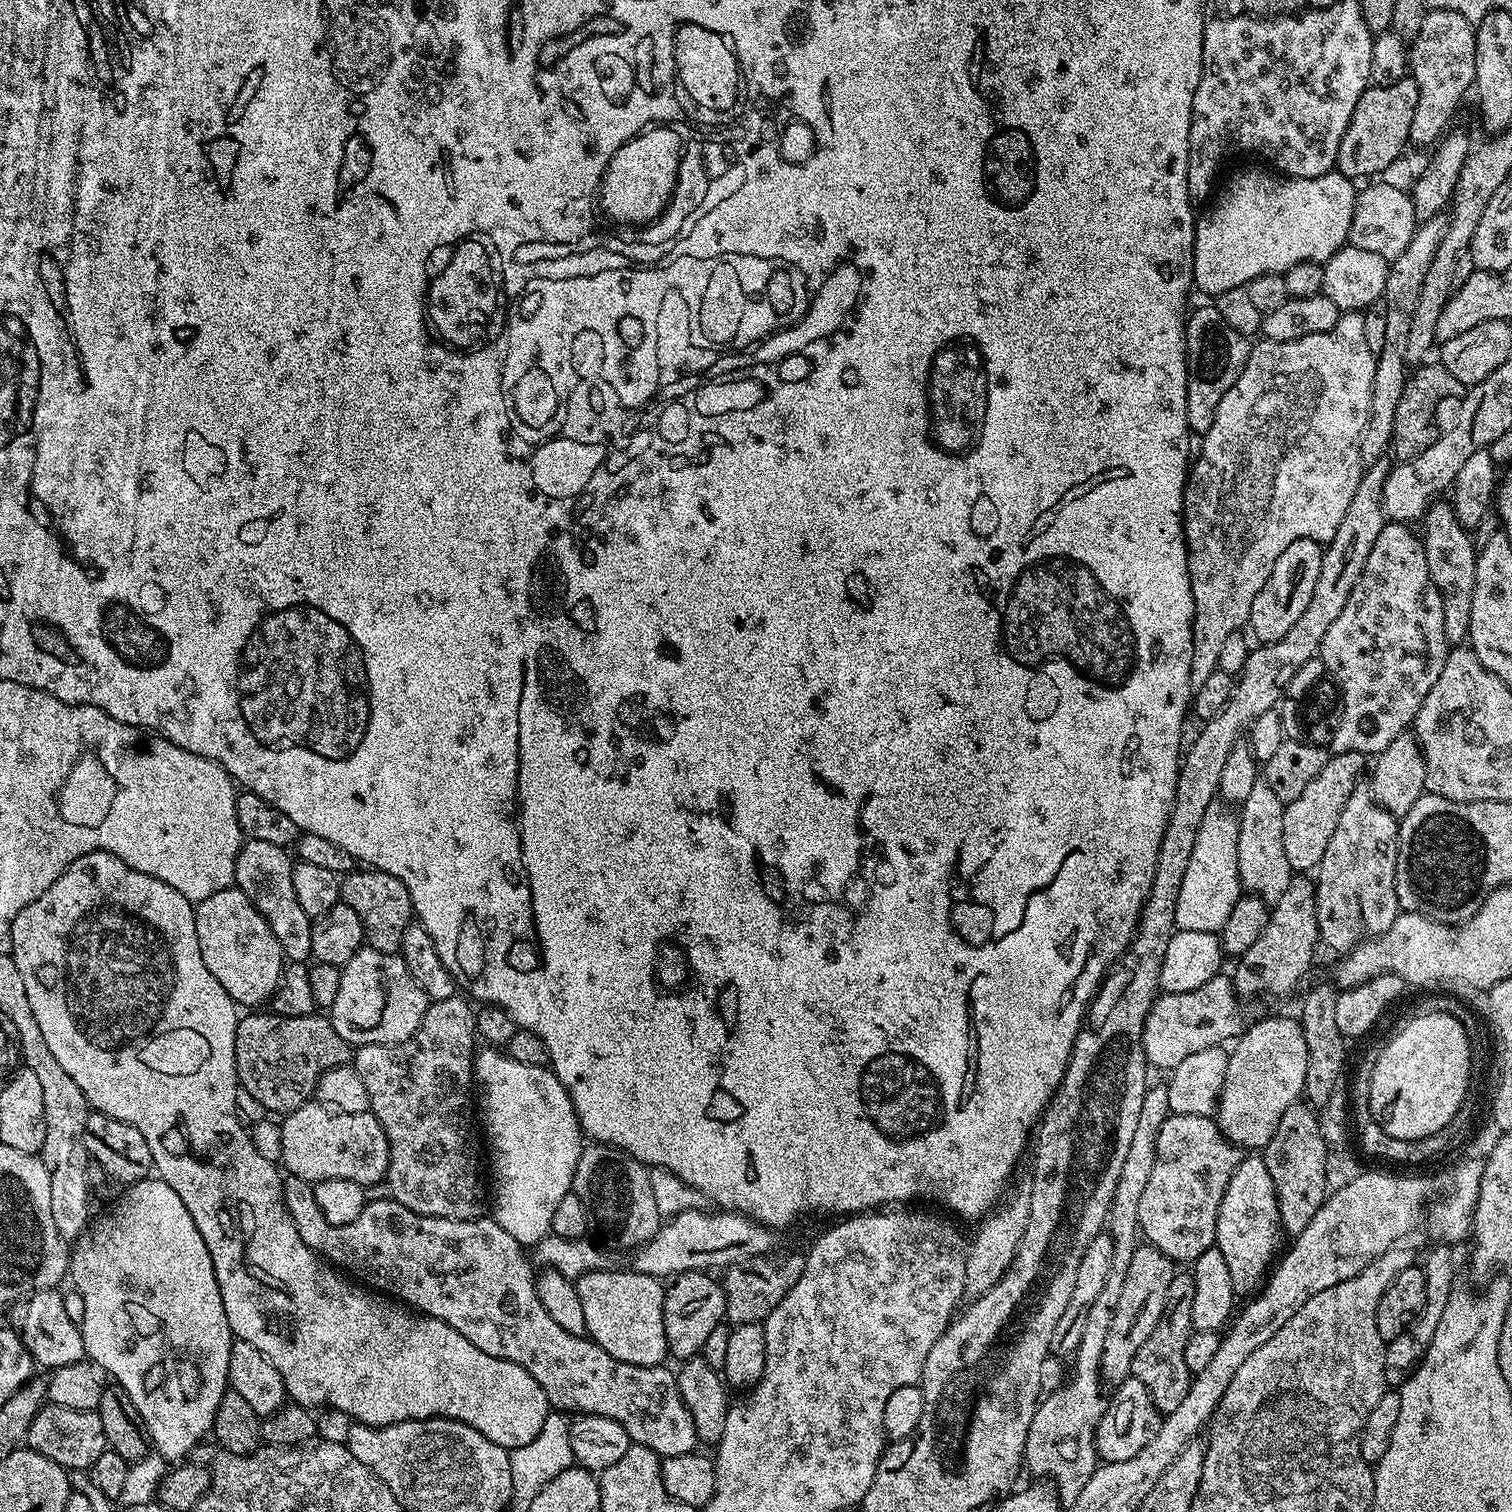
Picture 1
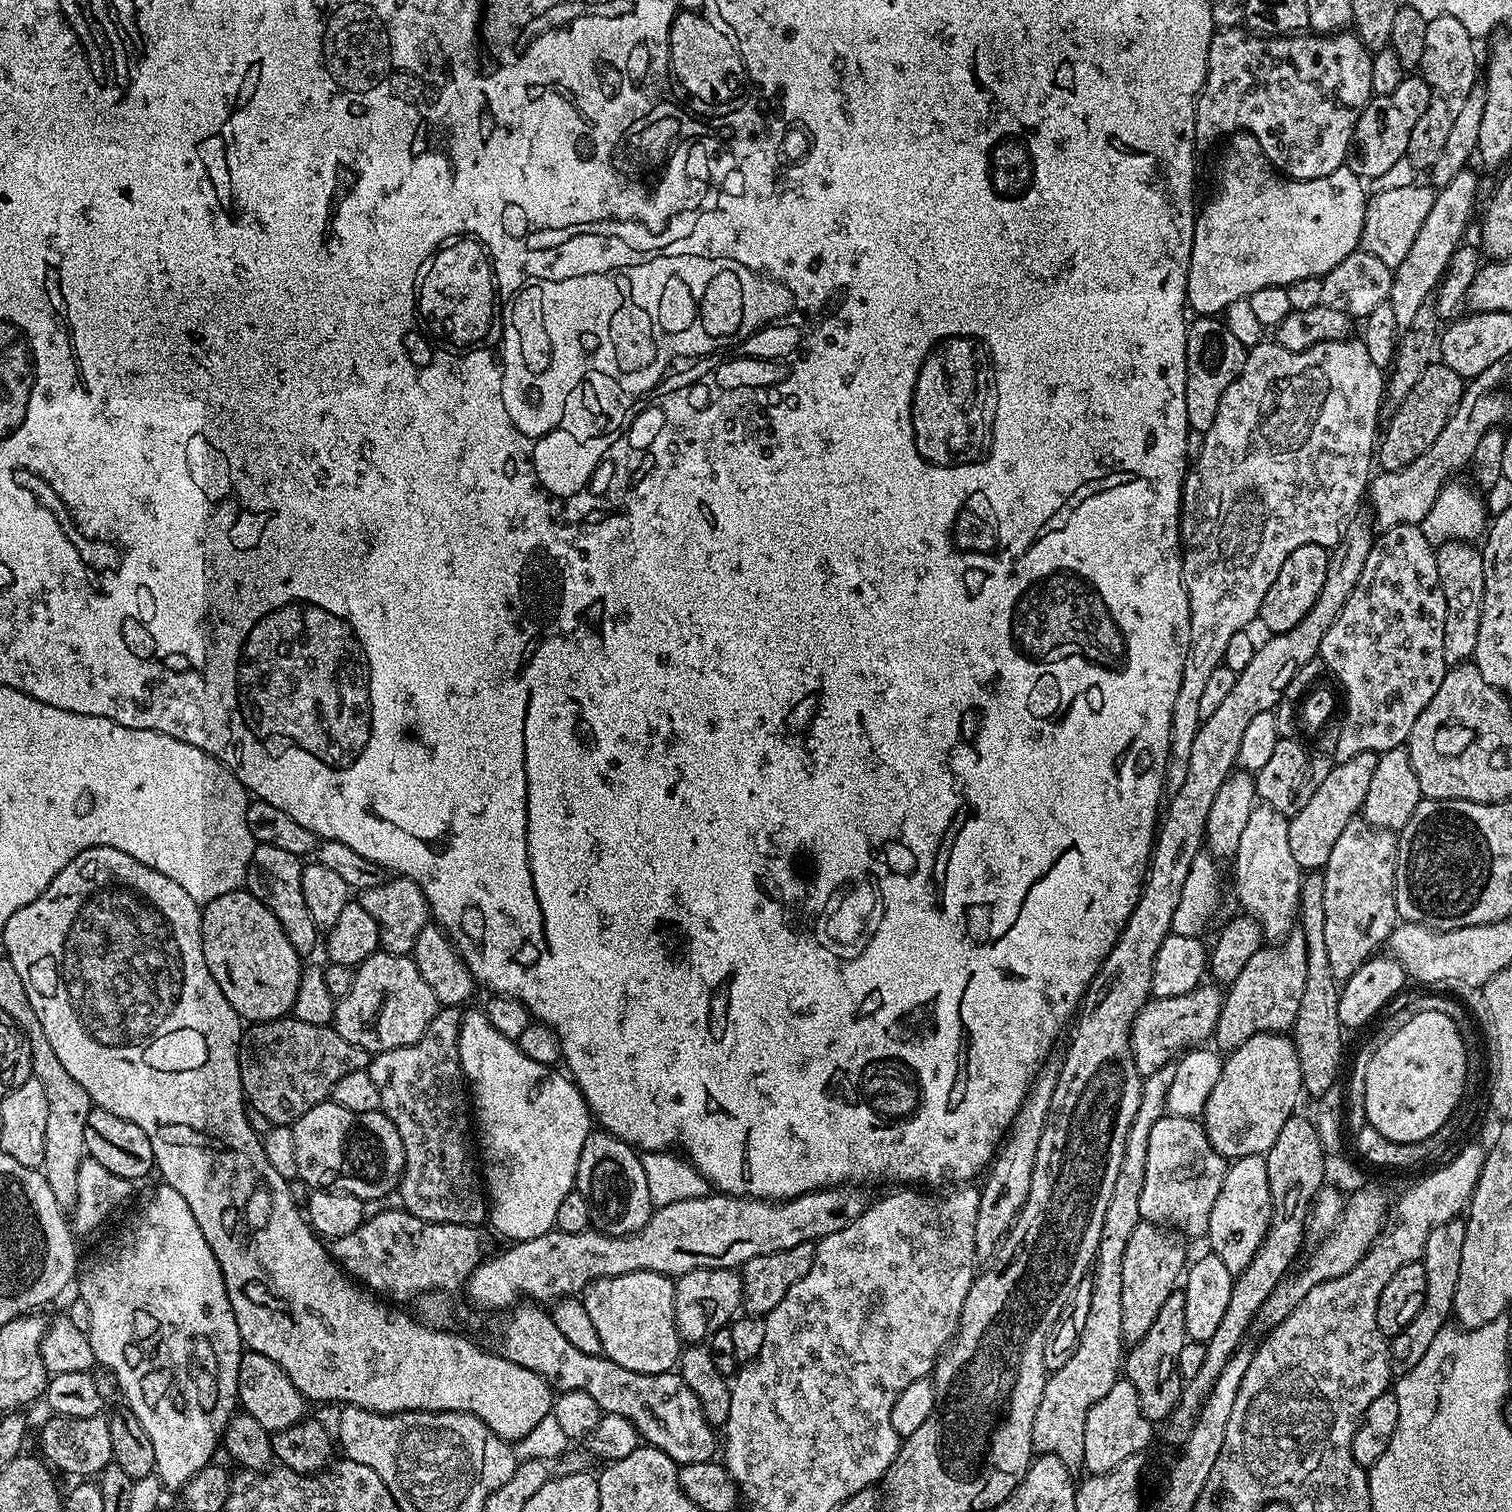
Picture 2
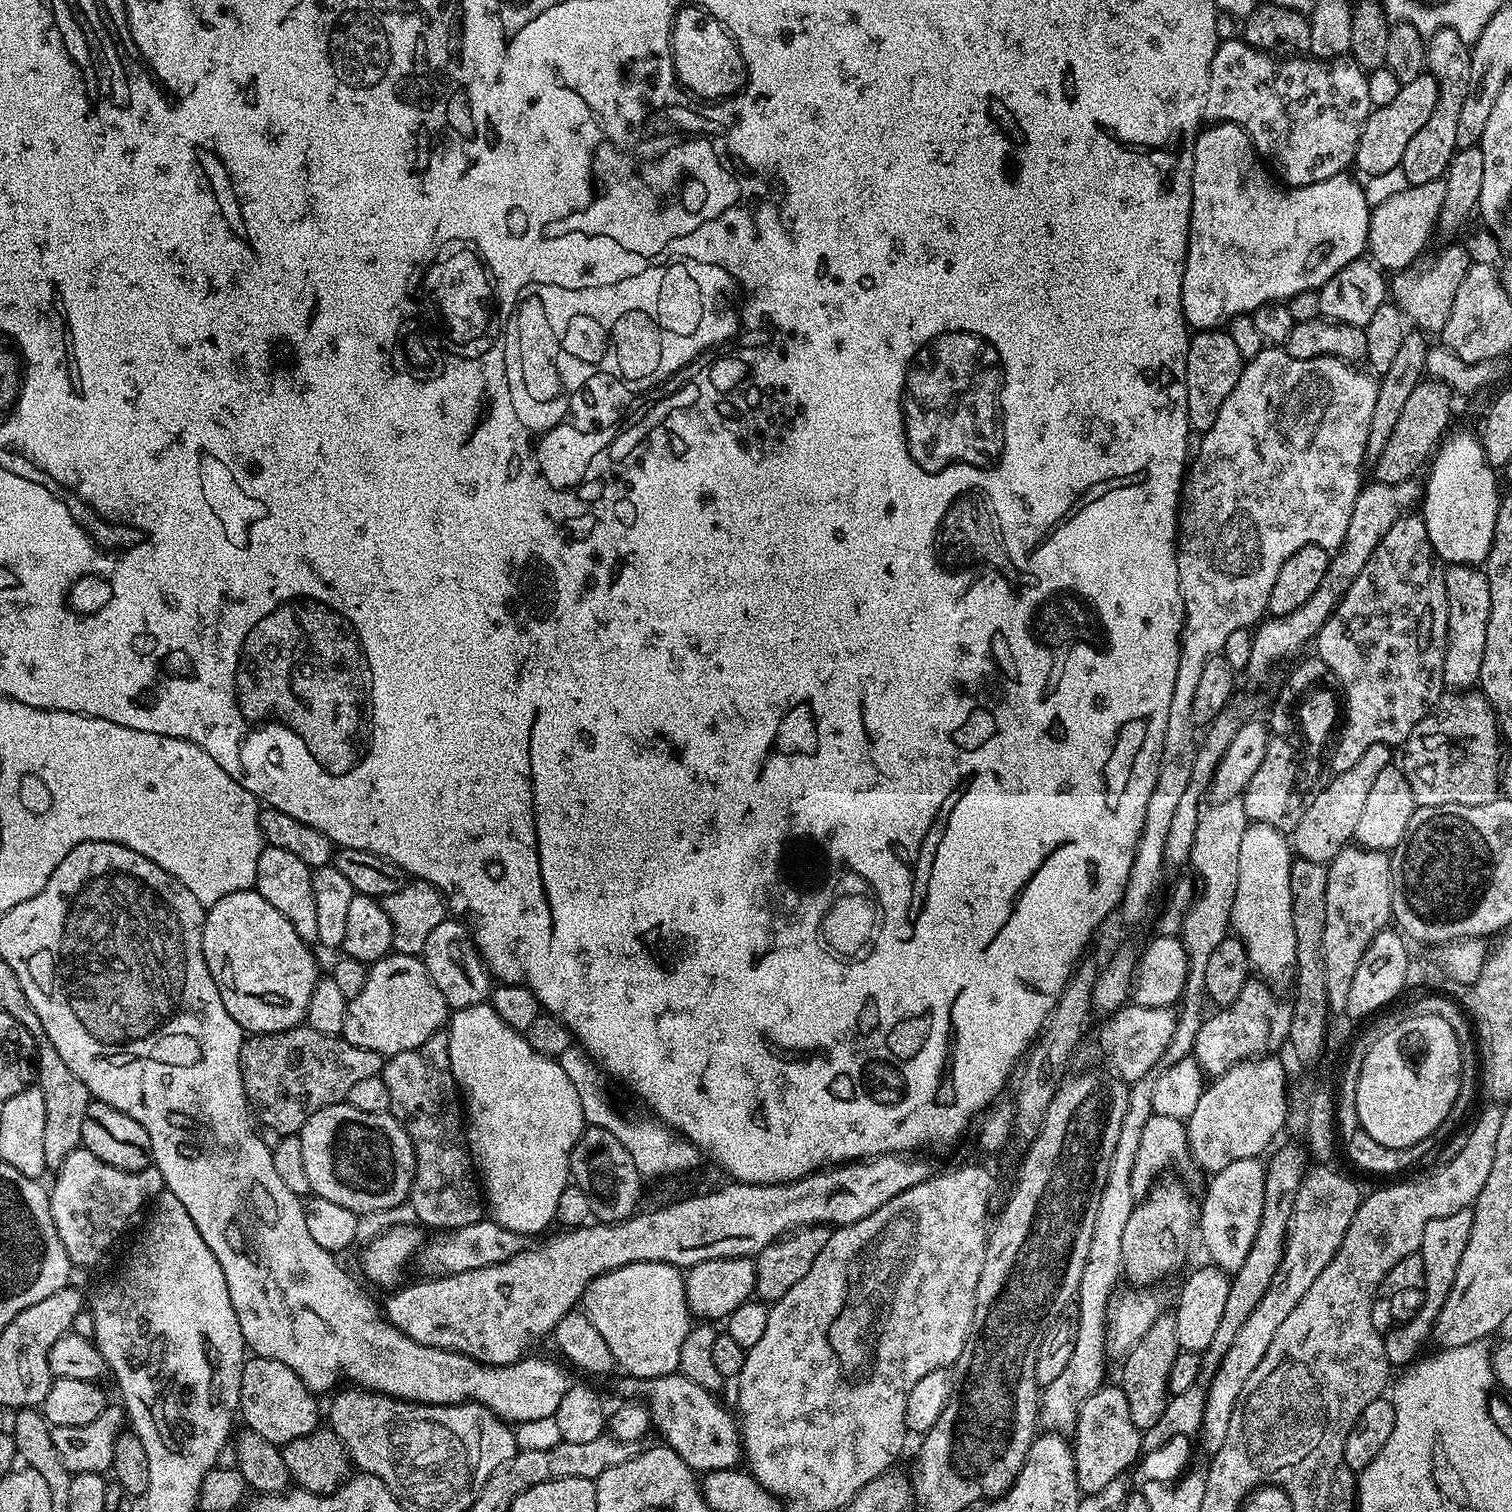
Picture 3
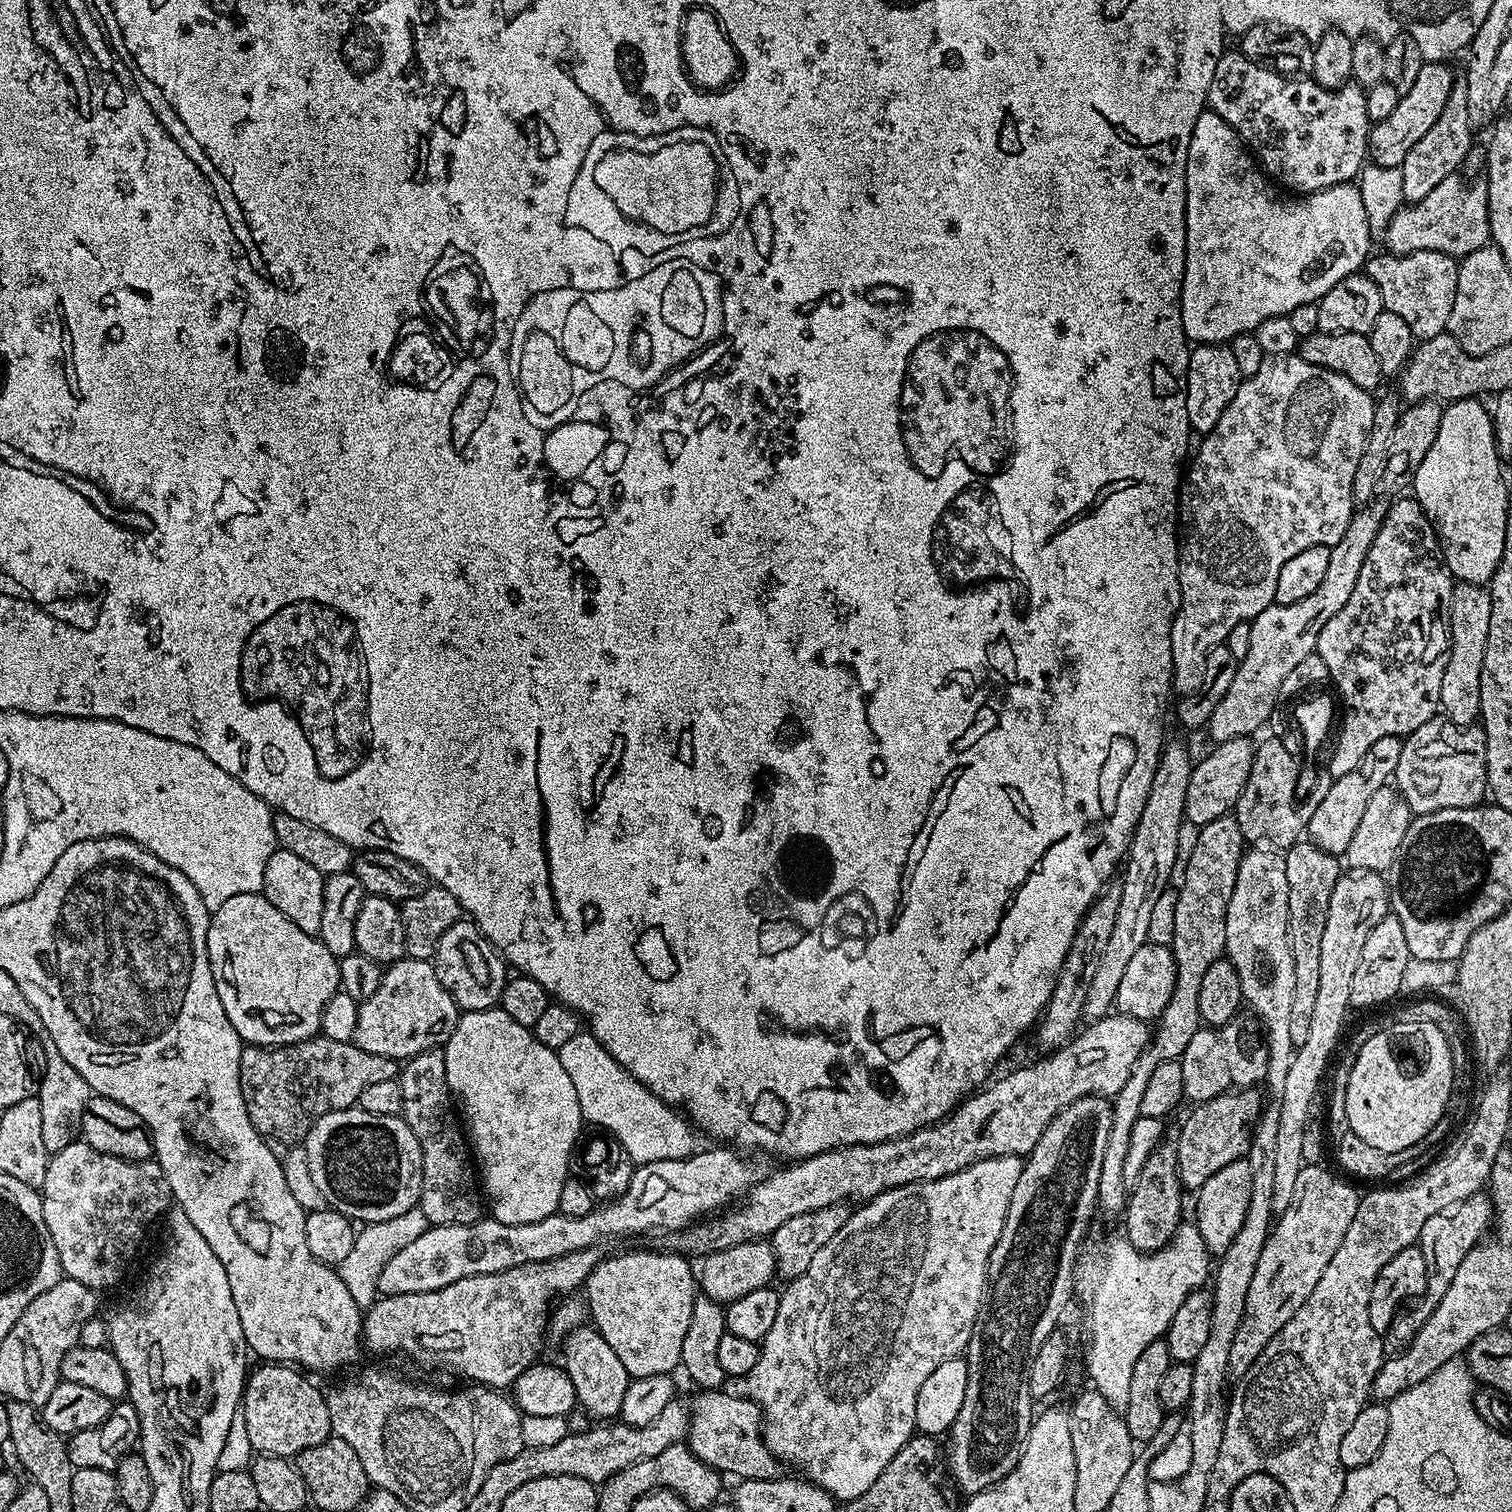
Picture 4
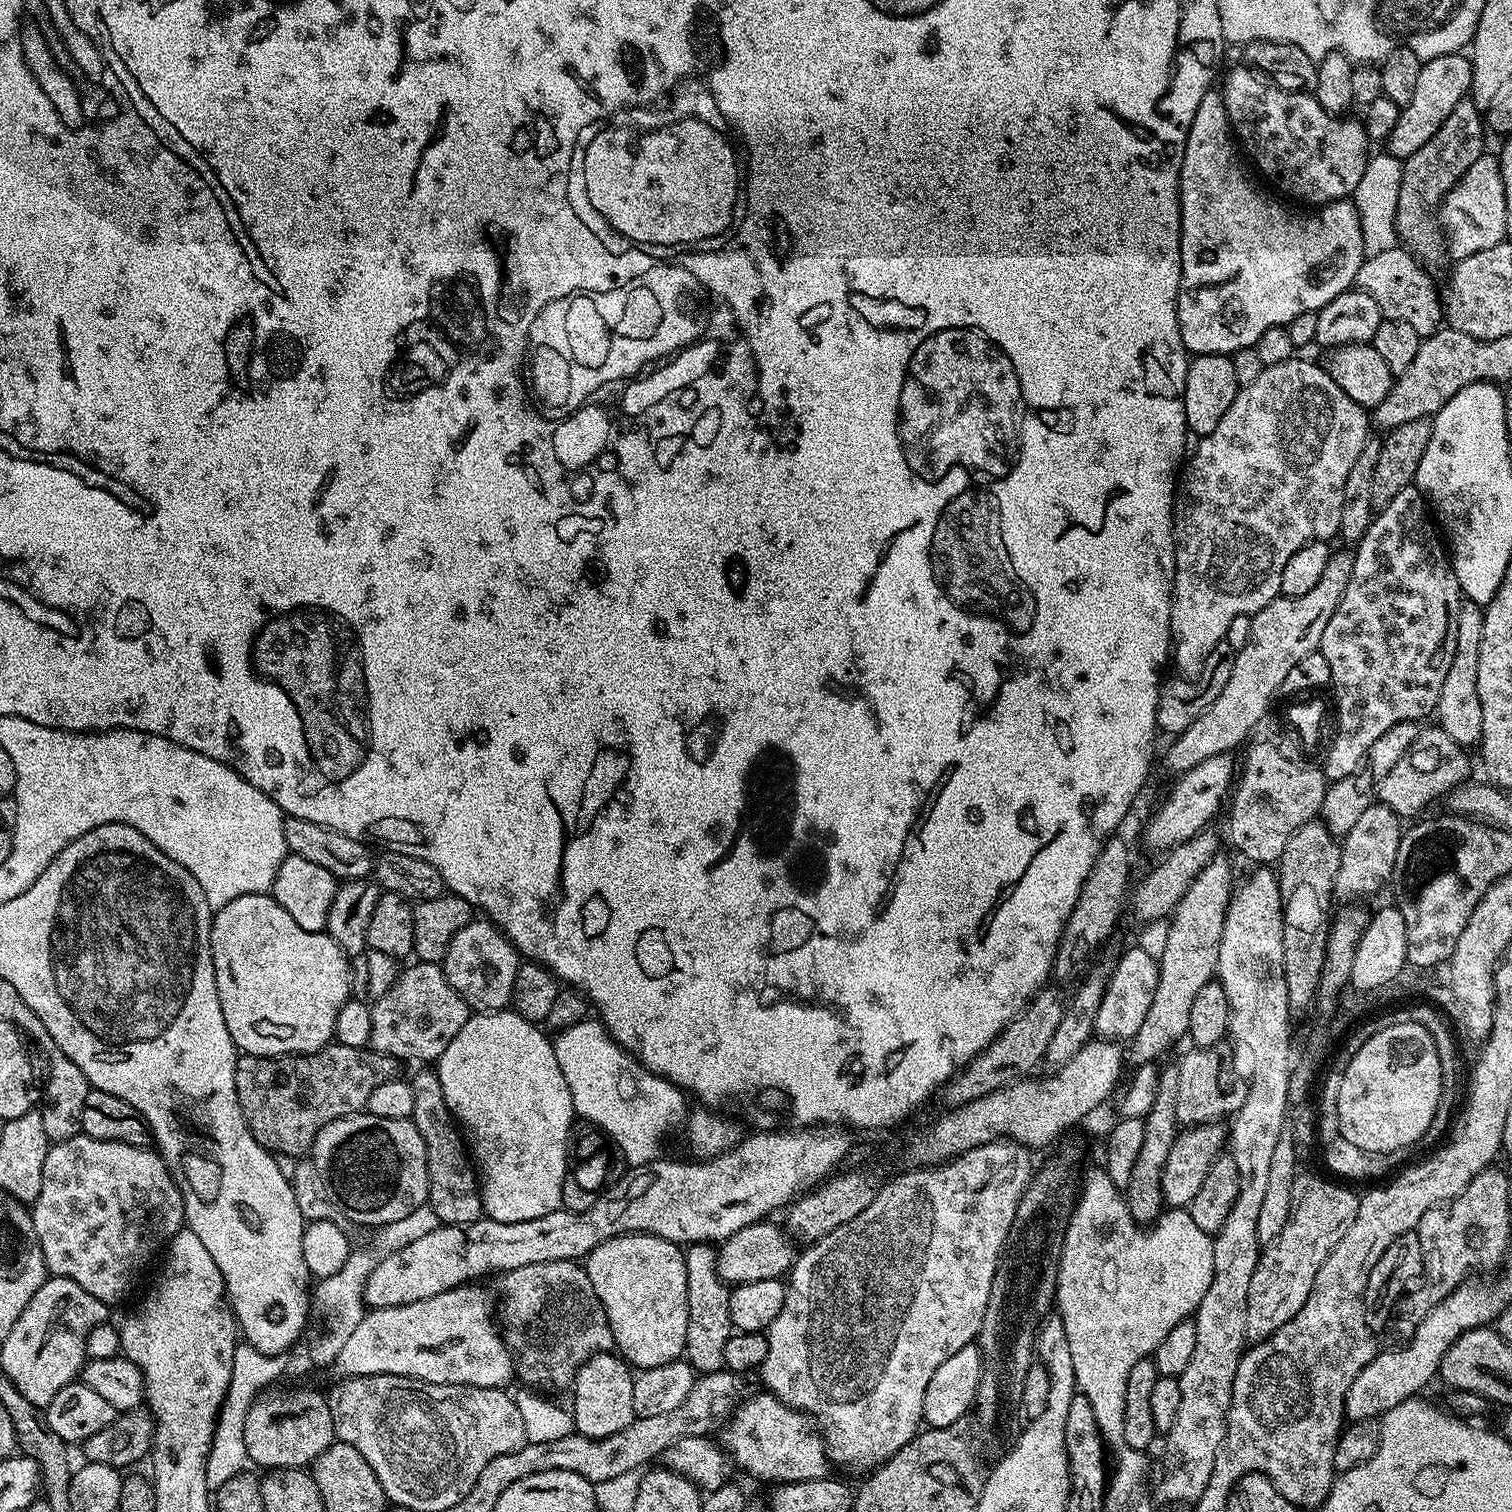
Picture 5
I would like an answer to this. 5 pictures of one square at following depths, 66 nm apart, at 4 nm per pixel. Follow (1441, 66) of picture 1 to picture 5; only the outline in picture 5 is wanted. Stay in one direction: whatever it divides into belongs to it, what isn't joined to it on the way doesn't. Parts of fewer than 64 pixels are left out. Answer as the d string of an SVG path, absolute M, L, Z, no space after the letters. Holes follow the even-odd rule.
M1465 98L1454 106L1450 118L1438 126L1438 134L1418 150L1408 160L1403 161L1404 173L1402 174L1402 186L1398 190L1398 210L1396 211L1396 231L1401 241L1407 242L1416 232L1416 224L1429 226L1431 216L1439 209L1446 193L1458 183L1474 166L1479 156L1485 155L1484 132L1486 124L1482 119L1482 110L1472 101Z

